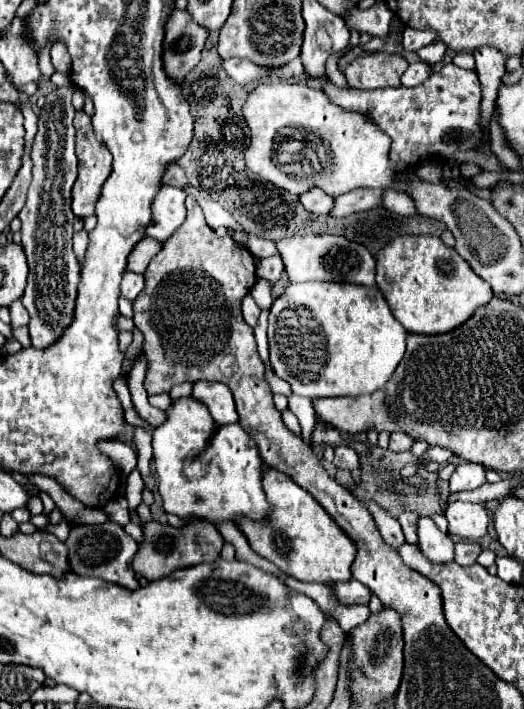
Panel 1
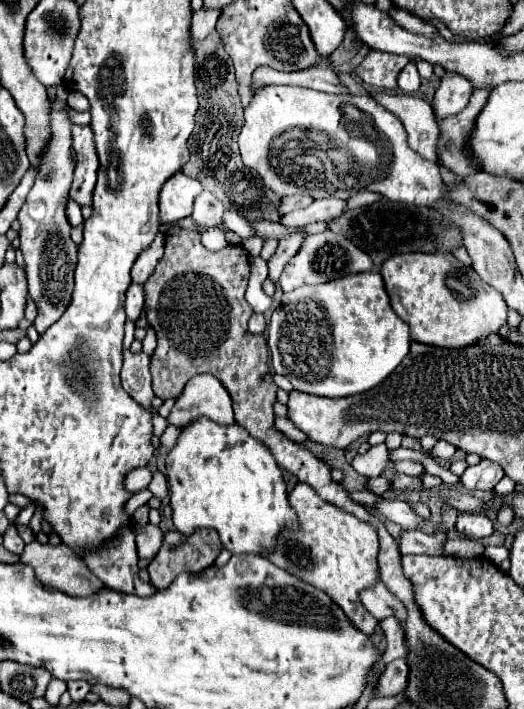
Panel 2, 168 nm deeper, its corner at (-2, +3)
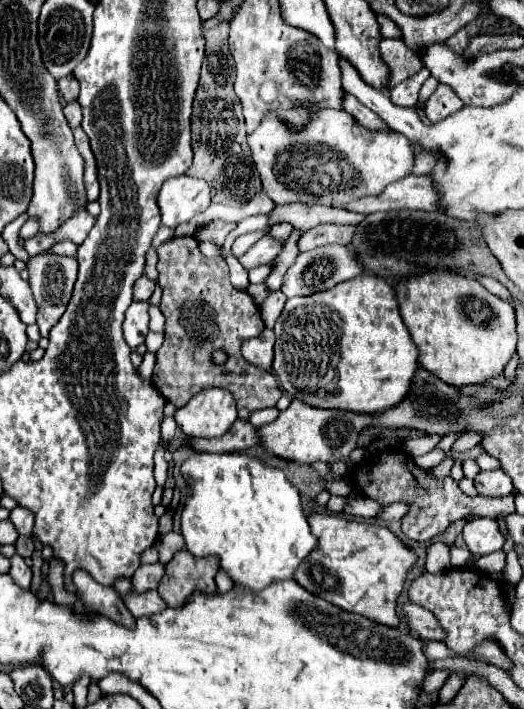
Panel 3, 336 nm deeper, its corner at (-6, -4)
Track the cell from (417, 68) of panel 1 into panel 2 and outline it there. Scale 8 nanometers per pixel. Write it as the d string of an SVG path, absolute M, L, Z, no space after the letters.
M408 64L400 76L398 76L398 86L404 90L404 92L416 92L420 88L420 74L416 70L414 64Z

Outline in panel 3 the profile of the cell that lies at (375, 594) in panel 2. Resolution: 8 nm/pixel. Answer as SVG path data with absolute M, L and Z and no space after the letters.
M408 603L404 607L404 615L406 615L408 623L410 623L410 629L418 637L422 637L426 641L444 641L446 639L444 629L440 627L438 619L428 609L424 609L420 605L414 605L414 603Z

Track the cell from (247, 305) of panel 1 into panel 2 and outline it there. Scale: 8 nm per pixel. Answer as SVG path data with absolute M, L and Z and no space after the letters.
M254 312L254 314L250 316L248 324L250 324L248 328L250 328L250 332L252 332L252 334L262 334L262 332L266 330L266 320L264 320L264 316L262 316L262 314L256 314L256 312Z

